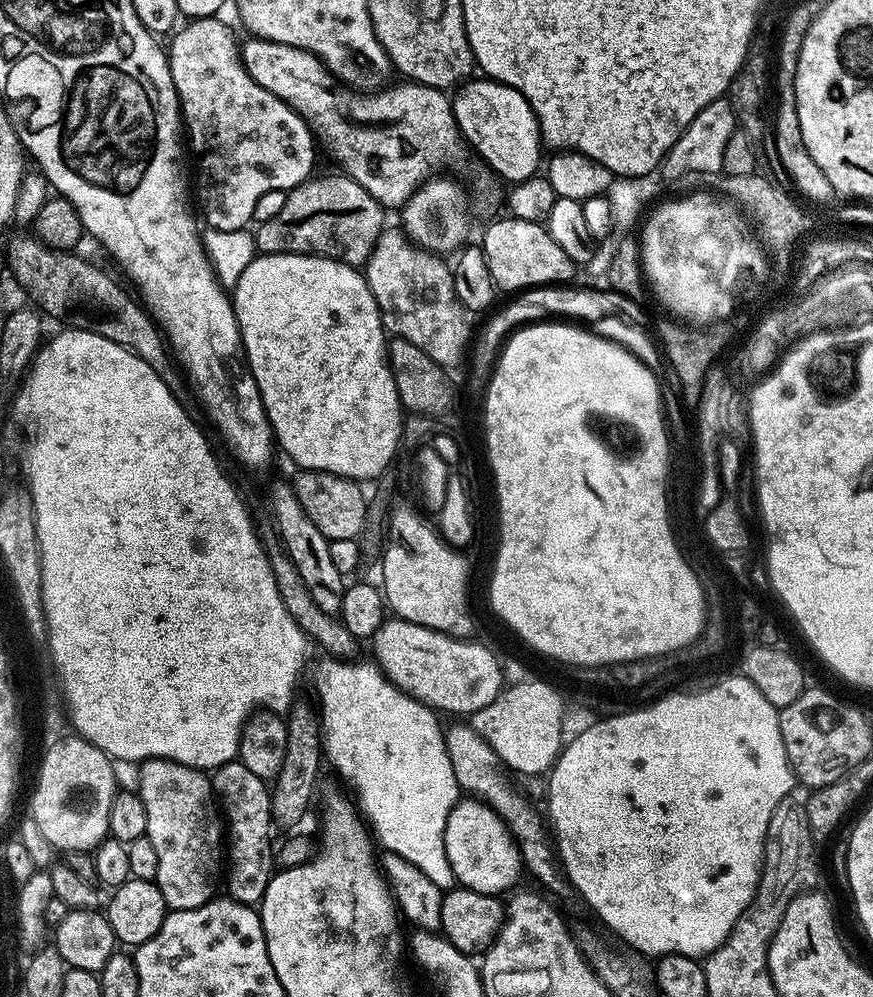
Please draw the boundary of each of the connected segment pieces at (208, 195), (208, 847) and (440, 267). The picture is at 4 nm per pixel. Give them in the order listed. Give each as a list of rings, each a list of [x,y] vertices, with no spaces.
[[[180,31],[172,38],[166,55],[174,90],[180,99],[186,140],[192,143],[192,152],[196,155],[195,199],[196,196],[200,199],[200,208],[204,211],[204,220],[209,224],[209,229],[247,229],[253,223],[254,206],[262,194],[297,188],[313,175],[312,159],[316,156],[312,149],[313,132],[290,105],[270,94],[270,90],[262,90],[254,78],[234,78],[234,74],[228,74],[228,66],[220,66],[220,58],[204,58],[204,52],[190,52],[190,36],[183,36]]]
[[[146,760],[139,765],[138,795],[146,806],[146,835],[154,842],[158,853],[158,874],[155,884],[162,890],[162,898],[169,909],[181,912],[208,903],[217,895],[216,879],[222,876],[222,816],[212,781],[199,768],[182,766],[173,760]]]
[[[385,227],[366,265],[366,279],[374,294],[374,302],[378,302],[380,317],[384,323],[385,333],[393,337],[414,342],[422,354],[426,354],[435,364],[445,370],[451,370],[460,359],[465,359],[470,348],[470,332],[468,334],[469,313],[460,304],[454,282],[452,268],[444,265],[439,255],[425,252],[417,248],[399,227]]]

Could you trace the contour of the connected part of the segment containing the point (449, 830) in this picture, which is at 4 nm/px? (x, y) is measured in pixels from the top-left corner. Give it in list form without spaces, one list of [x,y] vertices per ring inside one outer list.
[[[464,798],[454,810],[450,810],[450,818],[446,818],[444,845],[459,887],[495,897],[517,887],[516,879],[522,876],[520,848],[503,818],[483,800]]]

